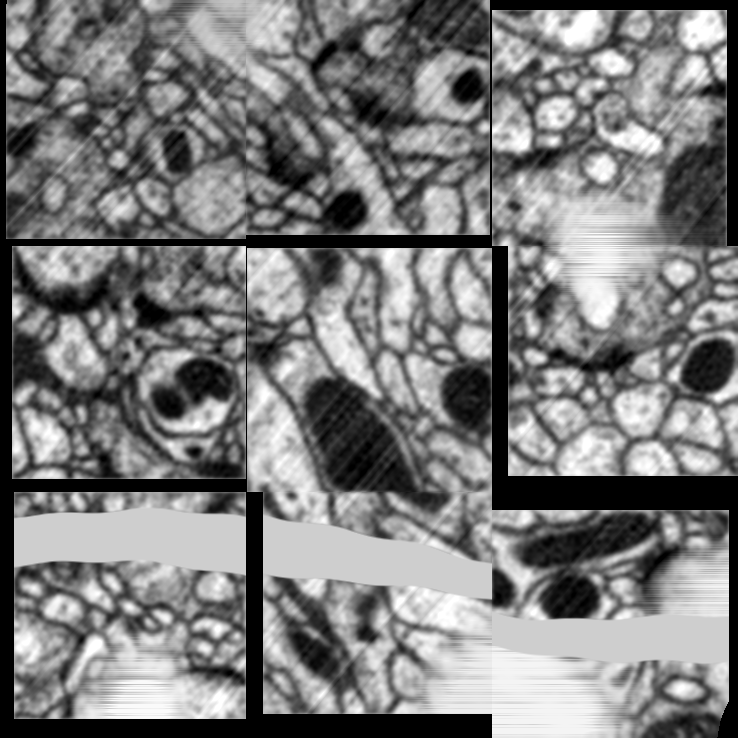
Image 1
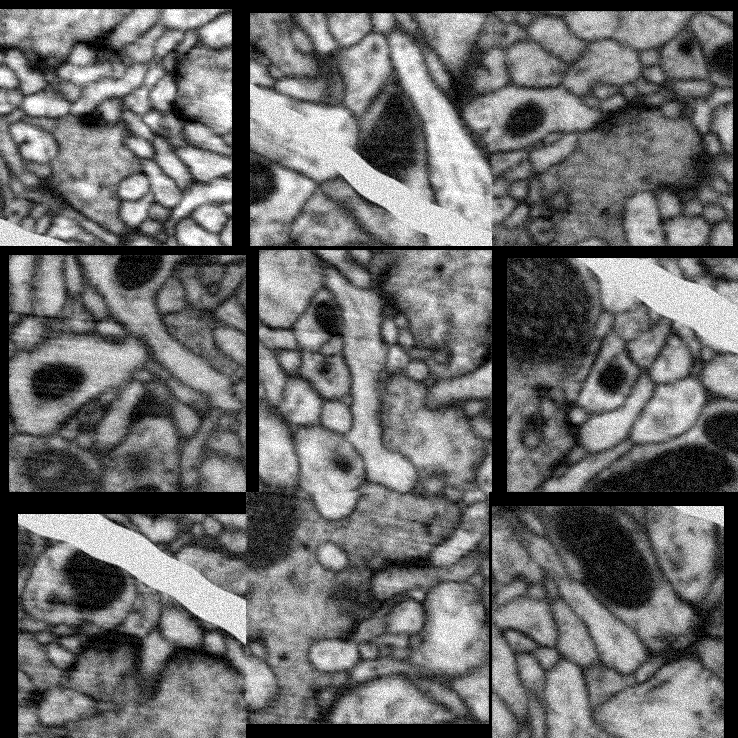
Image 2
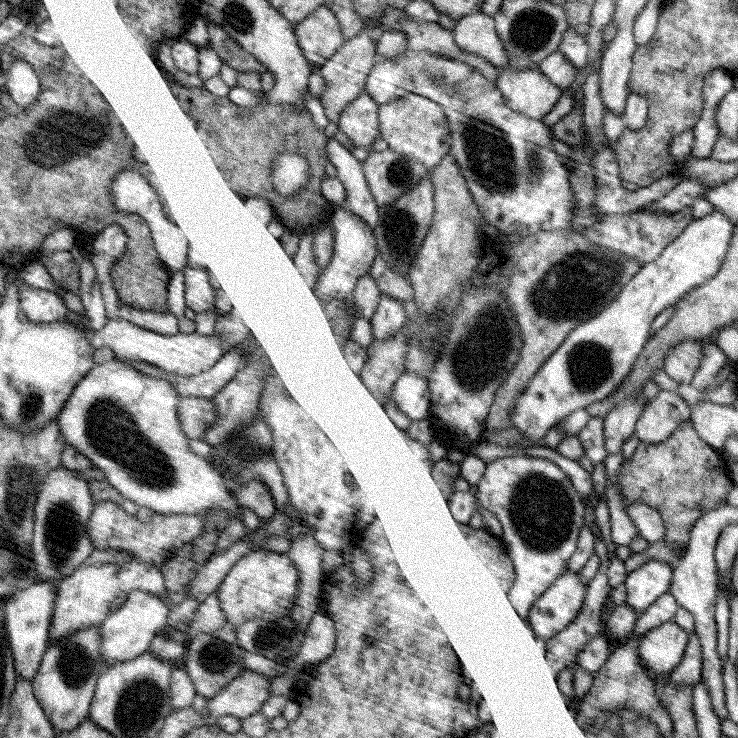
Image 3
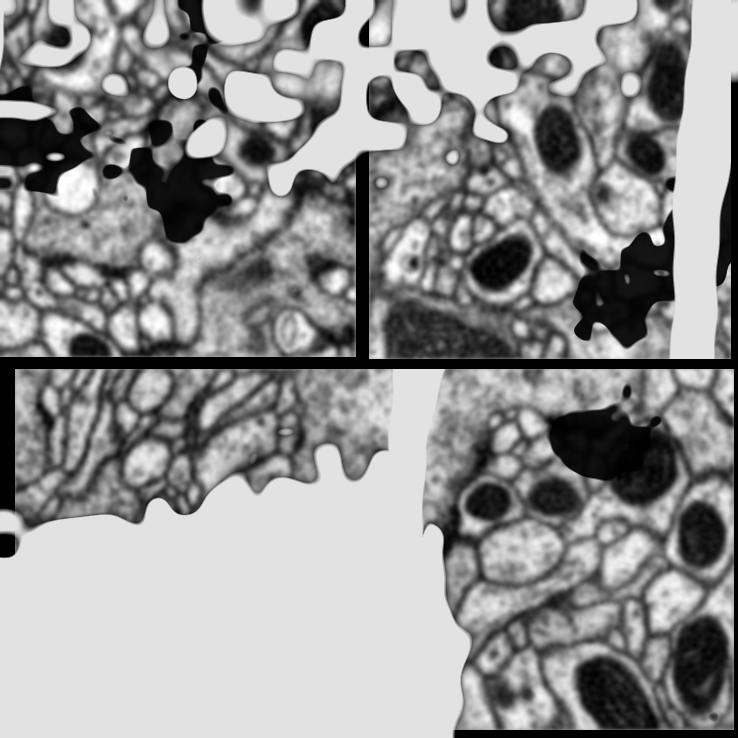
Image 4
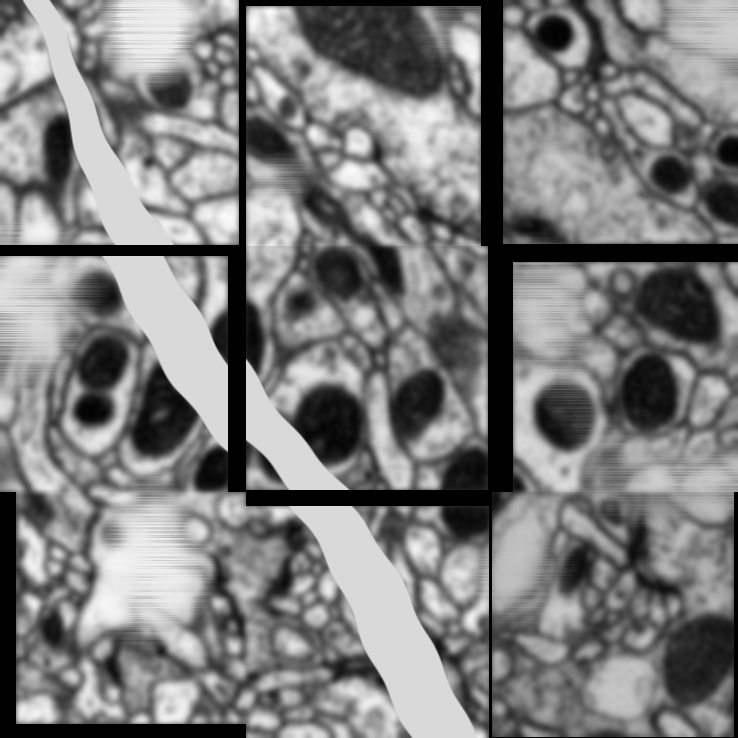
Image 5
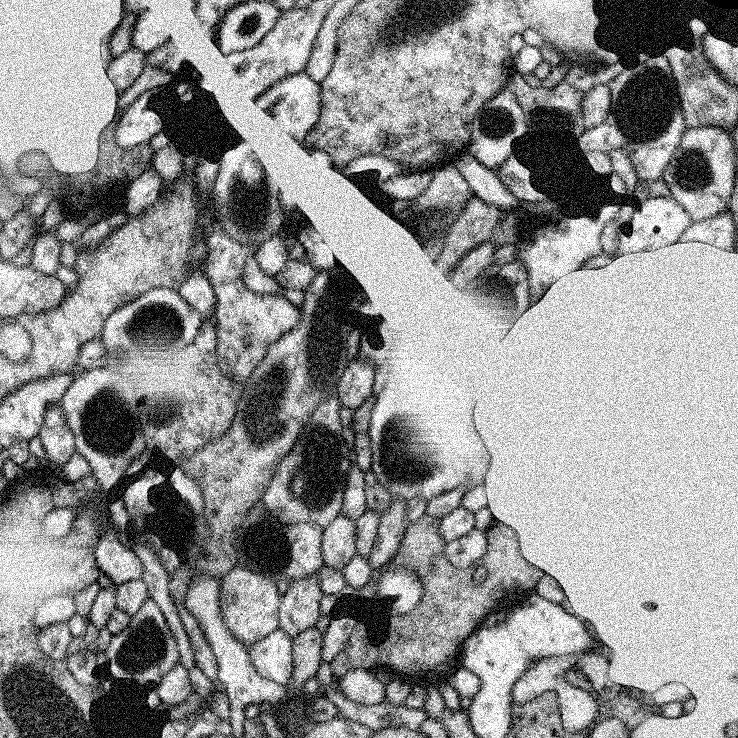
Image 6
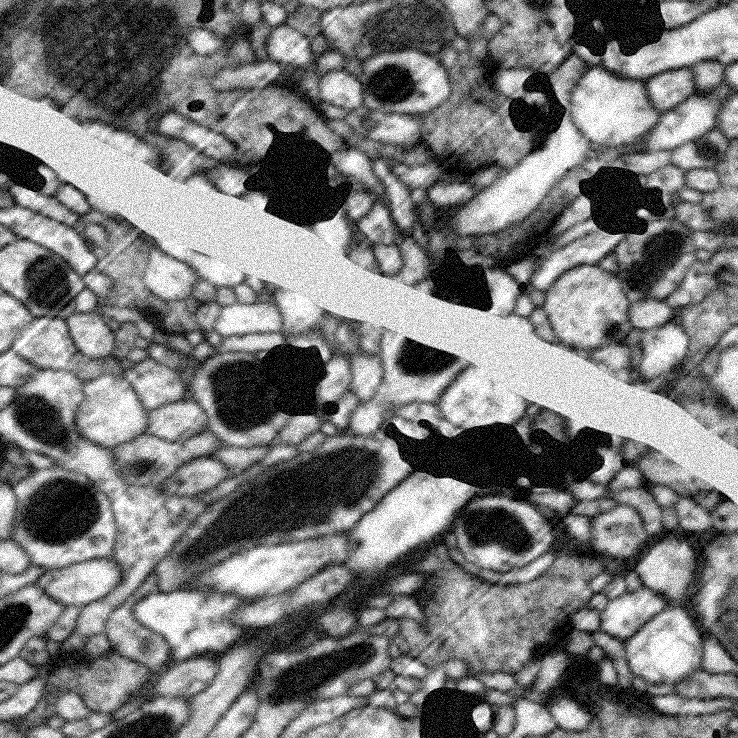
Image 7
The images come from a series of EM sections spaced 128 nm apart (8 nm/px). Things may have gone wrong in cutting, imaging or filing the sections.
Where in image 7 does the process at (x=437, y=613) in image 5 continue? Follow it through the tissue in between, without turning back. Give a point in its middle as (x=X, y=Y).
(x=40, y=419)

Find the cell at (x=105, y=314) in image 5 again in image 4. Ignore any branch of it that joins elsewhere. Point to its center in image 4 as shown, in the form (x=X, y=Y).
(x=672, y=596)

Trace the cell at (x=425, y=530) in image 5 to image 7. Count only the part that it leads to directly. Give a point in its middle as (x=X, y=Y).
(x=89, y=332)

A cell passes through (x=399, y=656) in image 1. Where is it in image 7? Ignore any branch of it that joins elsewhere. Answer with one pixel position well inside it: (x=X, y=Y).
(x=187, y=679)

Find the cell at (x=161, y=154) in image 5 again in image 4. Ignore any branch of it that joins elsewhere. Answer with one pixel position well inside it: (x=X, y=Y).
(x=489, y=607)

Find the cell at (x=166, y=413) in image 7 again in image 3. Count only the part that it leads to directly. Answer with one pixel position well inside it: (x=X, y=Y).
(x=402, y=227)

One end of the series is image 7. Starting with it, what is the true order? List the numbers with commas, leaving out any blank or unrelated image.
7, 1, 2, 3, 4, 6, 5

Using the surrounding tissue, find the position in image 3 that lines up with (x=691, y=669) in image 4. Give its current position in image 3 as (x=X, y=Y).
(x=73, y=513)

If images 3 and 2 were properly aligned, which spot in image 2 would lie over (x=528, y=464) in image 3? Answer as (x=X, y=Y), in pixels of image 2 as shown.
(x=40, y=572)

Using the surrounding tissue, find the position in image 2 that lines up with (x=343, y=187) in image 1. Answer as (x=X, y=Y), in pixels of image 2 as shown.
(x=144, y=292)

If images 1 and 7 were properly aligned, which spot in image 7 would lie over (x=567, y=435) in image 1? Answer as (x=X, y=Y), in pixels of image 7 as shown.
(x=155, y=401)

